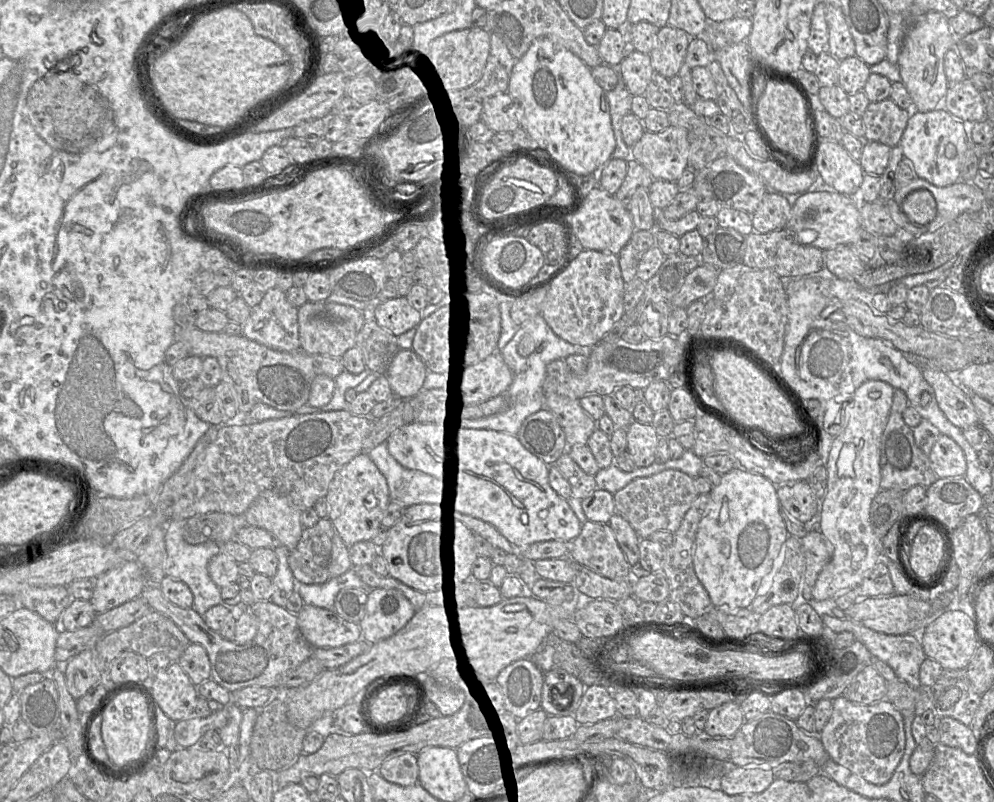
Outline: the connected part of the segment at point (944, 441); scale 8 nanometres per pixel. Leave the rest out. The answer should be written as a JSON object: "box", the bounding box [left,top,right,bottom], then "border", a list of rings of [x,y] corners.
{"box":[928,434,967,478],"border":[[[940,434],[928,457],[938,478],[965,476],[967,464],[964,452],[949,436]]]}

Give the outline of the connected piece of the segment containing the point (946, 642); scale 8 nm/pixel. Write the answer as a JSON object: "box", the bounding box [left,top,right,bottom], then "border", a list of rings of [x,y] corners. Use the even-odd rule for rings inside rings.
{"box":[919,610,978,670],"border":[[[961,610],[942,613],[920,631],[919,638],[926,657],[939,663],[943,670],[966,669],[978,647],[971,615]]]}

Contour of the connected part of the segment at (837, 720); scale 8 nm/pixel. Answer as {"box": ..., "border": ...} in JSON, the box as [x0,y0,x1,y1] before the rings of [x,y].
{"box":[820,696,904,785],"border":[[[839,696],[833,700],[832,715],[820,732],[820,741],[833,761],[872,784],[883,785],[891,779],[904,754],[904,714],[886,698],[863,705]]]}

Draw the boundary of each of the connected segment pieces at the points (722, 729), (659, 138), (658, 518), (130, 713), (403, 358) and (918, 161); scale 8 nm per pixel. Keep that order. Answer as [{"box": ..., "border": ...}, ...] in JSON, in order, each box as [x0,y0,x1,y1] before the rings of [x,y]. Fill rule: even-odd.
[{"box":[703,702,745,737],"border":[[[727,702],[709,711],[703,732],[711,737],[731,737],[745,721],[740,704]]]},{"box":[630,125,688,182],"border":[[[670,125],[662,132],[645,131],[642,137],[630,148],[630,156],[640,163],[654,180],[676,182],[688,168],[688,130]]]},{"box":[613,469,698,538],"border":[[[666,469],[657,474],[632,480],[613,494],[615,513],[620,514],[641,538],[649,538],[655,531],[674,533],[680,526],[692,502],[698,496],[694,478],[675,469]]]},{"box":[102,691,150,769],"border":[[[136,691],[119,694],[107,707],[102,717],[102,739],[106,752],[118,769],[123,769],[138,762],[145,750],[150,731],[145,698]]]},{"box":[385,349,427,400],"border":[[[399,349],[385,372],[391,395],[402,400],[414,397],[421,389],[427,370],[411,349]]]},{"box":[899,106,970,187],"border":[[[942,106],[928,112],[912,111],[899,144],[917,177],[945,187],[961,179],[962,163],[970,148],[970,127]]]}]

